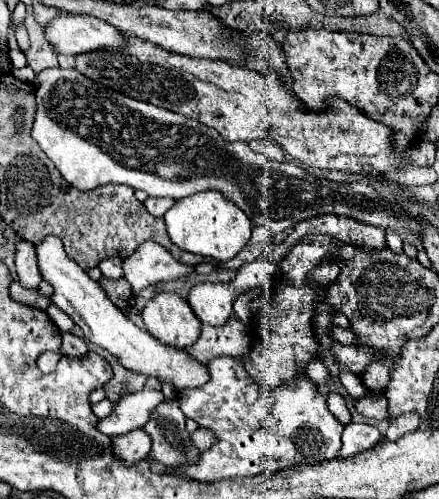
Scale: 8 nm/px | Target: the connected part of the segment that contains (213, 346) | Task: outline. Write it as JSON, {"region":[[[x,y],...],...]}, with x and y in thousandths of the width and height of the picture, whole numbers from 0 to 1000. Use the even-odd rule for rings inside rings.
{"region":[[[528,631],[510,651],[483,655],[465,651],[456,679],[424,695],[437,715],[478,727],[492,715],[524,711],[524,715],[547,715],[556,699],[565,699],[565,651],[551,647],[538,631]]]}

